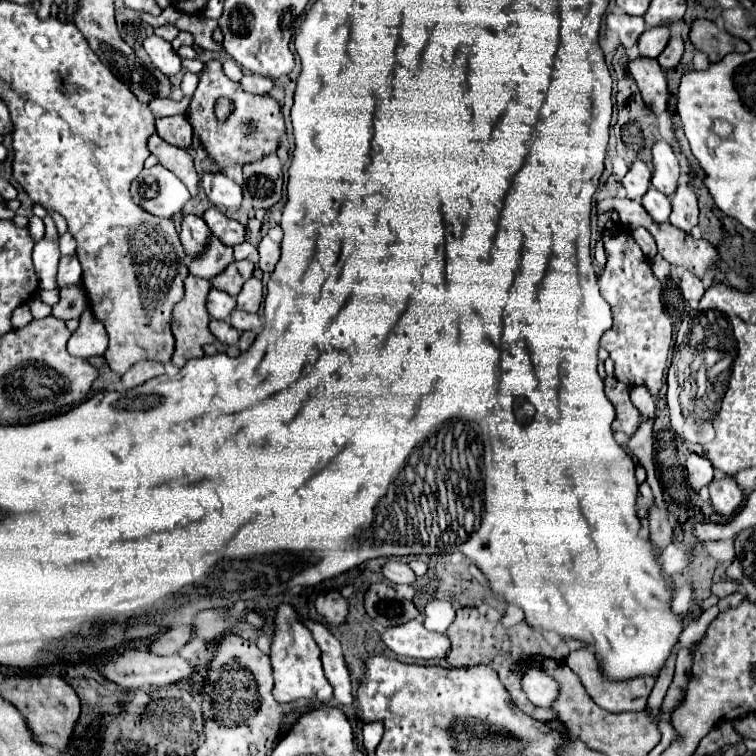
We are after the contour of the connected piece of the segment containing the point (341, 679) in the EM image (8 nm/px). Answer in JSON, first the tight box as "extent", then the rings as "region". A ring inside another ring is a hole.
{"extent":[303,620,353,706],"region":[[[305,620],[303,624],[311,630],[313,640],[319,644],[319,648],[323,652],[323,656],[321,656],[323,668],[325,668],[329,682],[335,688],[337,704],[343,704],[343,706],[351,704],[353,702],[353,684],[351,684],[351,678],[349,678],[349,668],[347,668],[347,662],[343,658],[343,650],[341,650],[339,640],[321,622]]]}

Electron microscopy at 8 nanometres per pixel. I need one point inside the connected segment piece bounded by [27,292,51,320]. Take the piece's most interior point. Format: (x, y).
(39, 309)

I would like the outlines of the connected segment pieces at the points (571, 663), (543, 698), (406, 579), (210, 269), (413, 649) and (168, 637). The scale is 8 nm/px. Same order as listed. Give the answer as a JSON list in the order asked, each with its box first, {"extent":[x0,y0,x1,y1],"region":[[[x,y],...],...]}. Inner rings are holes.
[{"extent":[567,648,655,712],"region":[[[579,648],[579,650],[571,652],[567,656],[567,666],[579,676],[581,684],[591,694],[591,698],[599,706],[603,706],[605,710],[611,710],[611,712],[639,712],[639,710],[645,710],[647,698],[649,698],[649,694],[655,686],[653,676],[639,676],[639,678],[633,678],[633,680],[609,680],[609,678],[605,678],[603,672],[601,672],[599,658],[597,658],[593,648]]]},{"extent":[523,670,559,706],"region":[[[529,670],[523,678],[523,690],[535,706],[551,706],[559,696],[559,684],[543,670]]]},{"extent":[383,560,417,586],"region":[[[389,560],[389,562],[385,564],[385,568],[383,568],[383,574],[385,574],[385,578],[387,578],[389,582],[393,582],[393,584],[413,586],[415,580],[417,580],[415,572],[413,572],[405,562],[401,562],[401,560]]]},{"extent":[187,236,235,280],"region":[[[209,236],[207,248],[199,256],[187,260],[187,268],[195,276],[201,276],[201,278],[211,280],[217,274],[221,274],[225,270],[225,266],[231,264],[233,260],[235,260],[233,258],[233,248],[231,246],[225,246],[219,238]]]},{"extent":[381,620,449,660],"region":[[[411,620],[407,624],[391,626],[381,632],[381,640],[391,648],[397,656],[413,658],[413,660],[429,660],[429,658],[445,658],[449,650],[449,638],[445,634],[437,634],[427,630],[419,620]]]},{"extent":[149,626,191,654],"region":[[[175,626],[167,632],[163,632],[161,636],[157,636],[151,646],[149,652],[153,654],[175,654],[181,646],[185,646],[191,638],[191,626]]]}]

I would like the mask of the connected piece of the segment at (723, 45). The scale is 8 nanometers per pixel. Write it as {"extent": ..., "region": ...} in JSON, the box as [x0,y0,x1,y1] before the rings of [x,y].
{"extent":[689,20,749,62],"region":[[[695,20],[689,32],[689,38],[693,46],[709,56],[711,62],[719,62],[725,54],[731,52],[747,52],[749,44],[727,34],[725,30],[719,30],[715,22],[711,20]]]}

